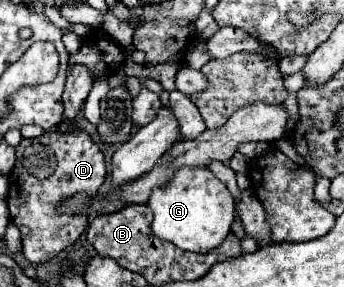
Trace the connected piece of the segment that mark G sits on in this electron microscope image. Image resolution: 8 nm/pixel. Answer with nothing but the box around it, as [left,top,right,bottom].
[149,167,236,253]

